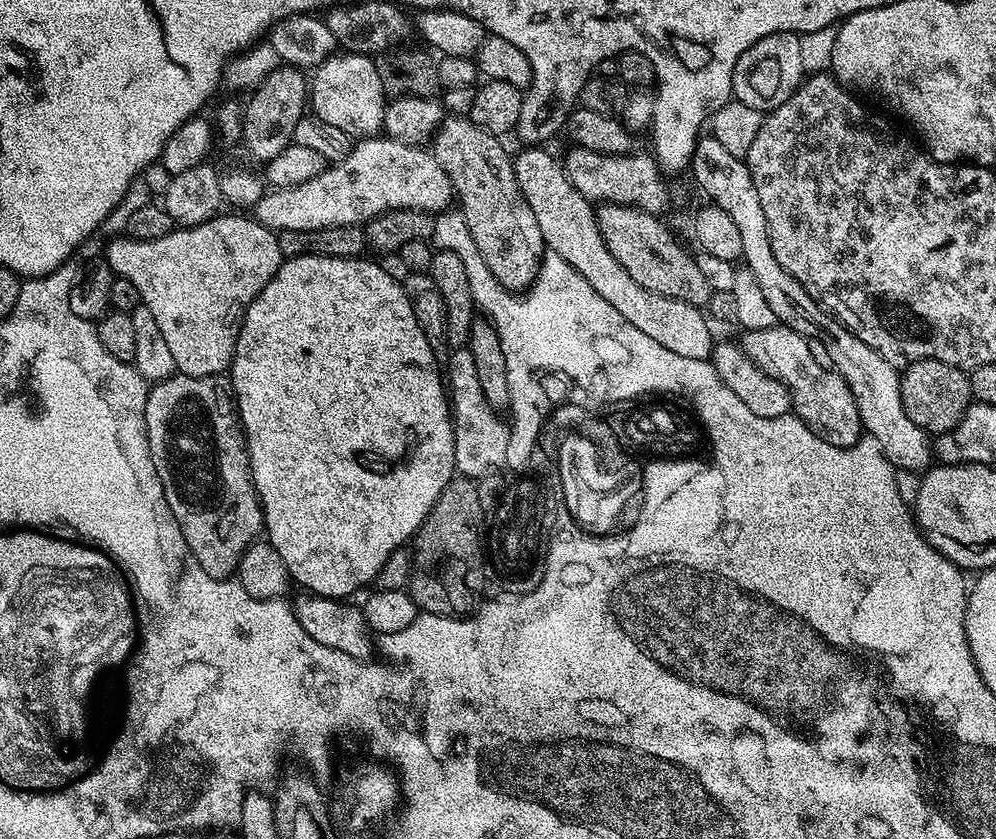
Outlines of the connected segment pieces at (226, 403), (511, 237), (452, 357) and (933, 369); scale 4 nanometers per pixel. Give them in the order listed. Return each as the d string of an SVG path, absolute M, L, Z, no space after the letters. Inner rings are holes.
M179 374L155 381L148 389L144 425L148 431L154 470L158 470L166 502L190 546L193 558L202 570L206 570L206 574L228 578L239 569L244 551L261 535L264 511L260 509L260 499L256 497L252 481L252 467L248 465L248 446L240 426L240 413L236 411L229 385L220 382L215 376Z
M449 115L436 129L430 141L430 151L438 166L446 170L455 199L458 201L459 211L464 213L466 226L470 226L470 235L474 238L482 258L490 266L494 278L498 278L498 282L510 292L520 294L535 282L546 249L542 229L534 219L534 210L530 210L526 198L522 198L516 166L510 152L508 156L507 150L504 149L504 142L492 132L482 130L482 126L478 126L467 115Z
M467 346L454 348L447 353L446 391L450 401L452 429L454 430L454 462L456 472L478 481L483 476L495 473L505 467L509 421L504 420L497 409L486 402L482 386L478 386L478 370L474 370L474 358Z
M919 360L900 372L900 393L906 414L923 432L939 434L954 430L962 422L968 405L973 403L968 372L937 360Z

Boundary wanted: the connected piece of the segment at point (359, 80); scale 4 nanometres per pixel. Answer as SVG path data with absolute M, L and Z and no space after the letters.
M338 52L329 56L312 74L309 87L311 113L343 130L354 140L368 139L384 127L388 96L369 56Z

